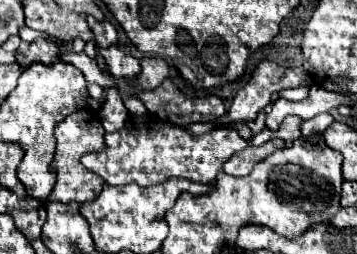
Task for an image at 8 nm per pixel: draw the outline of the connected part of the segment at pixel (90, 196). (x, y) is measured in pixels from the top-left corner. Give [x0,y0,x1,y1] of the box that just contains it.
[45,110,107,204]

